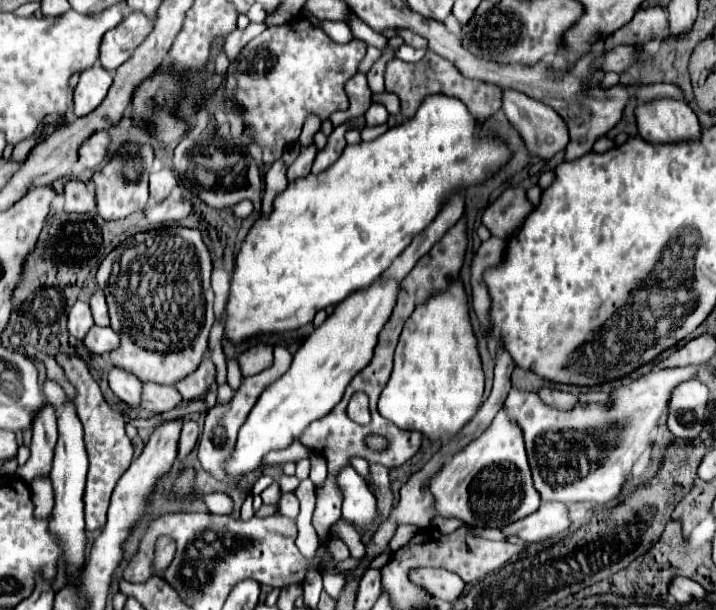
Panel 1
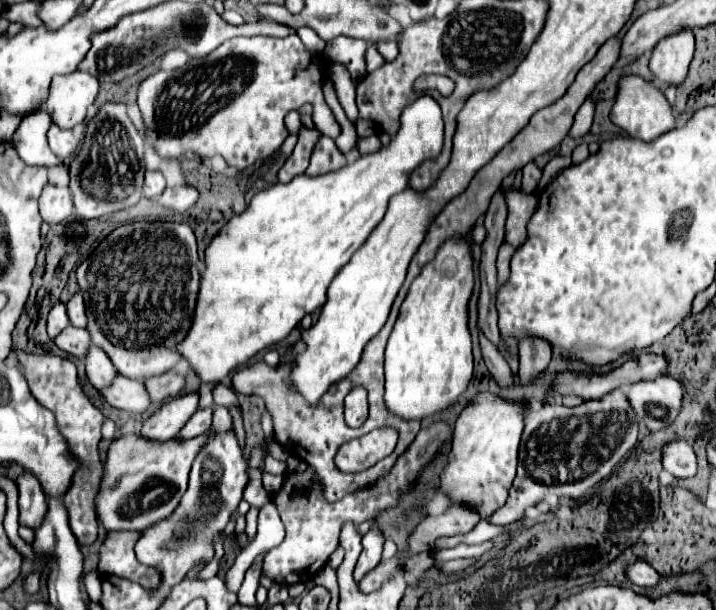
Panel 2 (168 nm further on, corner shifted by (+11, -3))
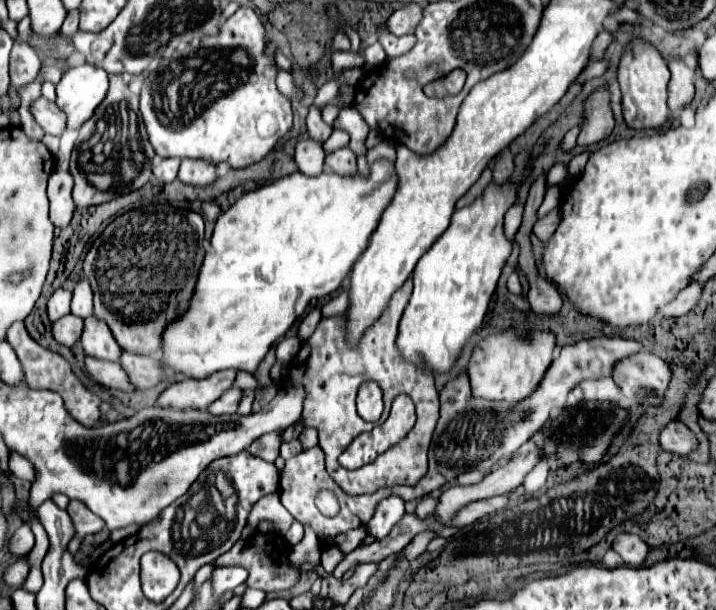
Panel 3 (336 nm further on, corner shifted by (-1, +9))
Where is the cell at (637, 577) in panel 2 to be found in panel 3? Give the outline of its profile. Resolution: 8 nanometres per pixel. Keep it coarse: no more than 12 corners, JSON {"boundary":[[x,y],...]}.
{"boundary":[[636,534],[612,544],[628,566],[642,566],[650,546]]}

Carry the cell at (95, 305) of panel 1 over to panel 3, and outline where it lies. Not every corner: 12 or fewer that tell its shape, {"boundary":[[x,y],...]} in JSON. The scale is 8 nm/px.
{"boundary":[[80,280],[72,292],[72,314],[88,318],[92,290],[88,280]]}

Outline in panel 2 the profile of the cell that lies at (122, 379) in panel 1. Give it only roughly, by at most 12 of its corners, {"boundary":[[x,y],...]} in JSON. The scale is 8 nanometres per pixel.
{"boundary":[[98,348],[84,356],[86,376],[96,390],[116,376],[114,364]]}

